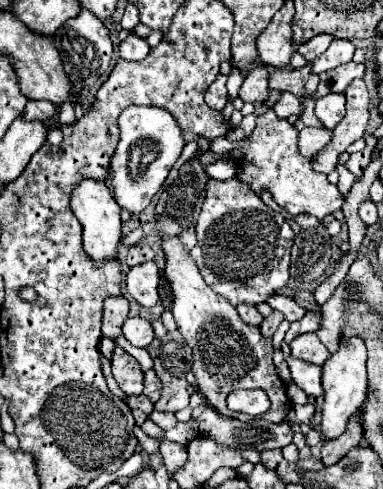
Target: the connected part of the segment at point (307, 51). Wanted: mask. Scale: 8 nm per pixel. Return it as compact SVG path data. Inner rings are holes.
M328 34L316 36L316 38L308 40L308 42L304 42L302 46L298 46L298 52L300 52L308 62L312 62L314 58L318 58L318 56L330 46L332 40L334 40L334 36L328 36Z

